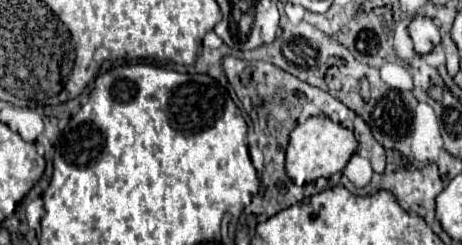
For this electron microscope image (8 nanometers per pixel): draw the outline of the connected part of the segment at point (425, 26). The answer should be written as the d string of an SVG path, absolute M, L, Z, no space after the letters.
M426 16L414 18L408 26L408 32L414 40L416 54L428 54L434 46L440 44L440 30L432 18L426 18Z

